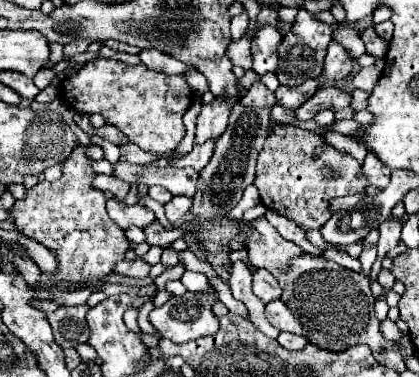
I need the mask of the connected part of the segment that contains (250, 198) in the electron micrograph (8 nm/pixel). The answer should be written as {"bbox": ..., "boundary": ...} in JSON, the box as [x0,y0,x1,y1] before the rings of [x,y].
{"bbox":[227,185,259,221],"boundary":[[[249,185],[247,189],[245,189],[245,195],[243,195],[243,199],[233,207],[233,211],[229,211],[229,215],[227,215],[227,219],[229,221],[239,221],[241,217],[243,217],[243,213],[247,211],[247,209],[251,209],[251,207],[255,207],[259,203],[259,193],[257,193],[257,189],[255,189],[255,185]]]}

